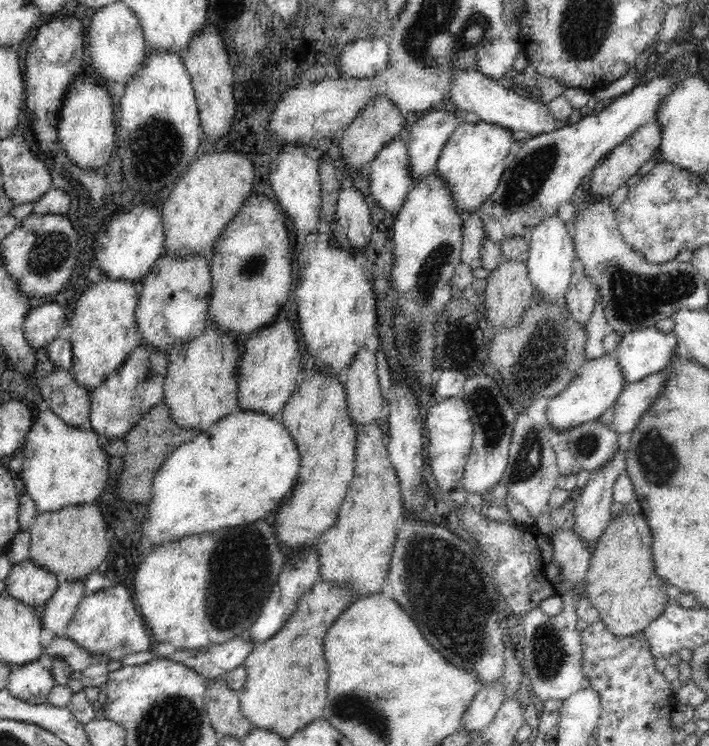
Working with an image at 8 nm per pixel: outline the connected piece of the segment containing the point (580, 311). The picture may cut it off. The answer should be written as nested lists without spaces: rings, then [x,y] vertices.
[[[576,259],[570,278],[570,288],[564,298],[568,314],[575,322],[583,326],[588,324],[592,310],[596,306],[596,294],[593,282],[583,273],[581,262]]]

